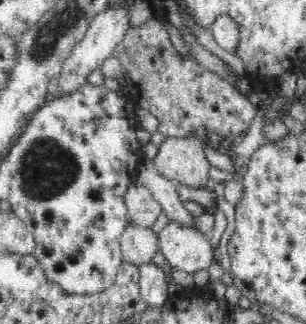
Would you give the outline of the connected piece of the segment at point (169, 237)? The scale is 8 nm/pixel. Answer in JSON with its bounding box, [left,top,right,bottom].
[158,221,212,274]

